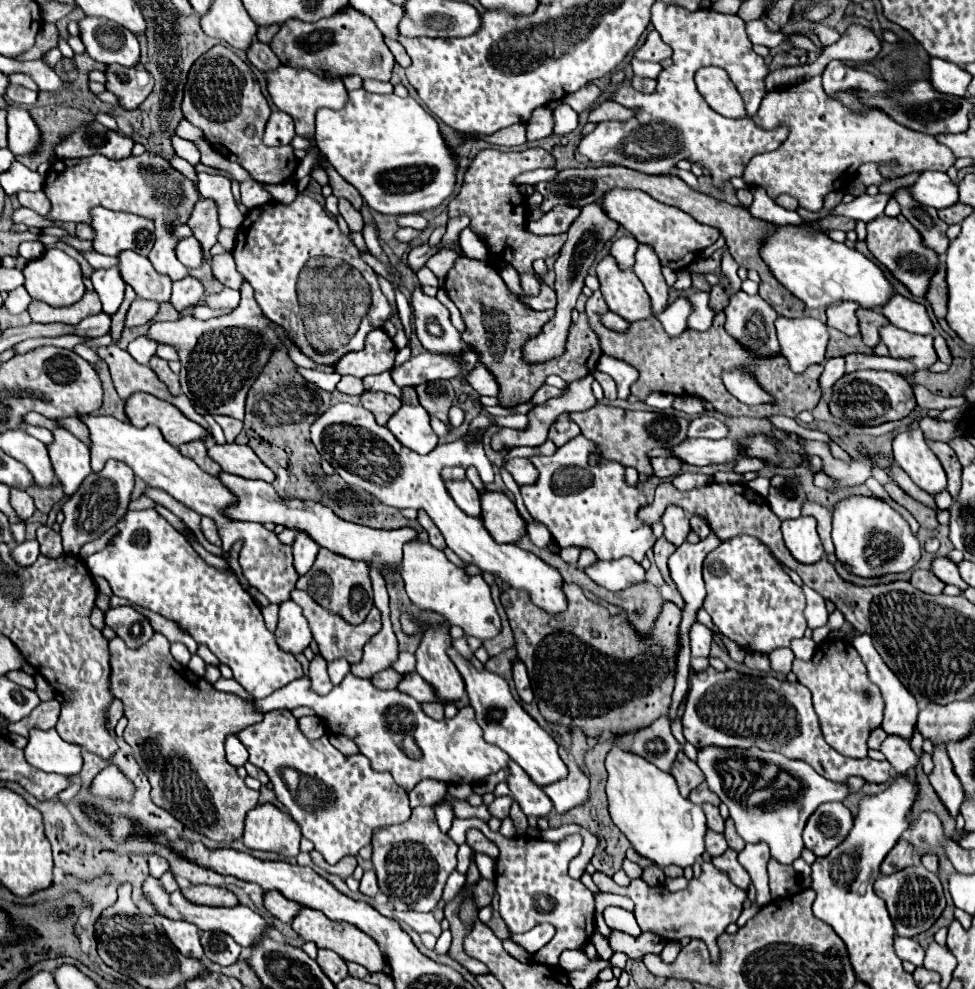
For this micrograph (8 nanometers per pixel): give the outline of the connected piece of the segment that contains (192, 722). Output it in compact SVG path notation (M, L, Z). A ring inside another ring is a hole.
M154 634L154 638L150 642L146 642L144 646L140 648L128 648L120 636L114 636L110 640L110 666L112 666L112 680L110 680L110 690L114 694L114 698L120 698L124 702L124 716L128 718L128 726L124 730L124 740L130 744L132 748L132 756L134 760L138 762L138 766L142 768L142 772L148 776L150 784L152 784L152 800L154 804L158 804L160 808L164 808L166 812L170 812L172 816L176 816L186 828L192 828L204 836L208 836L210 840L216 840L216 842L234 842L238 838L242 838L242 832L244 832L244 818L248 814L248 810L252 810L256 804L258 804L258 792L256 790L250 790L246 784L244 784L244 778L238 776L236 768L226 760L226 752L224 752L224 740L228 734L232 732L240 732L242 728L250 726L250 724L256 724L262 720L262 712L256 712L256 706L254 706L254 700L250 698L240 698L232 692L220 692L216 690L206 678L200 678L196 676L192 670L188 670L186 666L178 664L176 660L172 660L170 652L168 652L168 646L170 642L162 636L162 634Z

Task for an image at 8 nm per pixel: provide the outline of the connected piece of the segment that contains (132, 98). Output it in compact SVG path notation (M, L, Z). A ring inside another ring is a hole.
M110 64L106 70L106 78L106 90L116 94L120 98L120 106L128 110L140 106L150 94L150 88L154 86L152 76L142 64L138 64L136 68Z

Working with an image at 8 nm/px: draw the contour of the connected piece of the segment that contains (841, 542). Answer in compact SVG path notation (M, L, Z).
M848 496L834 504L832 540L836 558L848 564L850 572L872 578L890 572L906 572L920 560L920 542L908 522L886 502L868 496Z

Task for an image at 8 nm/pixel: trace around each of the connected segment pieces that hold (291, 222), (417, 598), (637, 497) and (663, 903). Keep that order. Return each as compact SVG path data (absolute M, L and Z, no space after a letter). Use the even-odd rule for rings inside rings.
M298 194L298 198L292 204L280 204L272 200L268 204L252 208L244 218L242 228L238 230L236 246L232 254L234 254L238 270L252 284L256 302L260 304L262 312L272 322L284 326L284 330L292 336L292 340L298 344L302 352L304 348L308 348L308 342L304 336L304 324L300 324L296 284L300 268L304 266L304 260L308 260L308 256L340 256L340 260L348 260L352 268L358 268L372 288L372 308L368 316L364 316L364 320L360 322L356 336L352 336L352 348L362 350L366 334L372 328L380 328L392 314L392 308L378 286L376 272L360 258L360 252L350 242L350 238L342 236L338 224L326 214L326 210L306 194ZM370 314L372 314L372 320L370 320Z
M416 540L404 546L402 580L408 598L420 610L434 610L442 614L450 626L460 626L468 636L476 636L482 642L500 634L500 616L496 612L490 586L484 582L484 578L480 574L466 576L466 572L454 566L442 550L436 550L428 542Z
M576 436L558 448L554 456L542 456L542 470L536 484L520 486L524 506L536 522L550 530L560 548L590 548L598 560L618 560L622 556L630 556L636 562L642 562L644 554L656 542L650 524L640 522L636 516L638 508L646 504L646 498L638 488L624 482L622 464L602 460L598 466L590 466L588 454L594 450L596 446L590 440ZM582 480L592 482L582 486Z
M710 862L702 864L700 878L692 878L688 888L678 890L678 892L670 892L662 884L650 886L642 878L632 880L630 886L624 888L624 886L618 886L610 876L604 876L600 872L594 872L592 880L602 892L614 892L614 894L624 894L624 896L632 898L634 914L636 914L636 920L638 920L638 926L642 932L654 932L664 942L668 942L668 940L678 942L686 936L700 938L708 944L712 962L720 960L720 948L716 944L716 938L726 930L728 924L738 920L738 916L742 912L742 904L744 904L744 900L748 900L748 892L744 892L742 888L736 888L736 884L732 884L730 878L726 874L718 872Z

